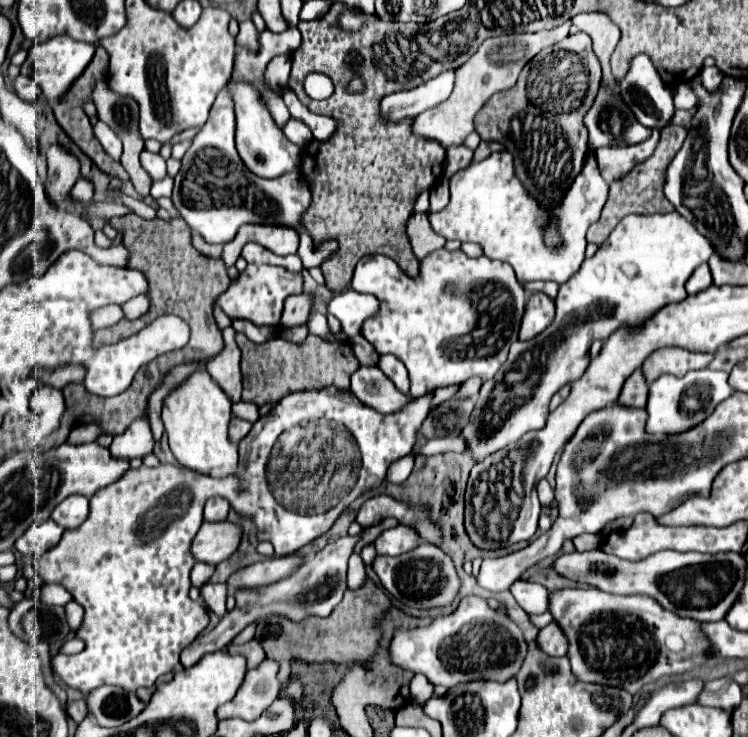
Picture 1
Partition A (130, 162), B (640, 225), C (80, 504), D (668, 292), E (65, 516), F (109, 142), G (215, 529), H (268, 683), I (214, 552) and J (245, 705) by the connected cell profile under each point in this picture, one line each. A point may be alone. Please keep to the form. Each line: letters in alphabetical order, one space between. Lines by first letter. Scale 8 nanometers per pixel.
A
B D
C E
F
G I
H J

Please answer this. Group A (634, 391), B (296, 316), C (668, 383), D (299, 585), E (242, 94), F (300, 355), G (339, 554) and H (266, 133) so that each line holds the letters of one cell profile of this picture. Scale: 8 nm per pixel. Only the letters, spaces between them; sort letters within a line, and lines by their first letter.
A
B
C
D G
E H
F

